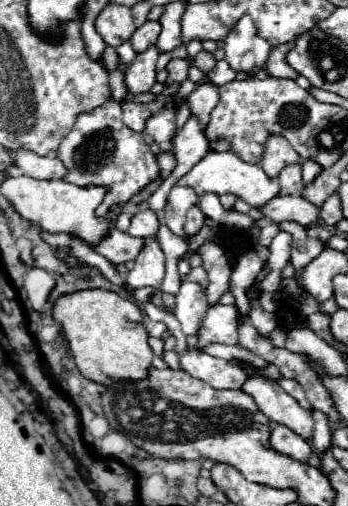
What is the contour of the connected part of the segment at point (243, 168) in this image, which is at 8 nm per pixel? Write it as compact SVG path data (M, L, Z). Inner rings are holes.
M208 151L206 157L198 165L194 165L190 173L186 173L184 177L178 179L178 185L192 187L198 195L204 195L204 193L218 193L218 195L234 193L236 197L244 199L252 207L264 207L270 199L280 195L278 177L268 177L258 165L246 163L238 155L234 155L230 151L226 151L226 153Z

